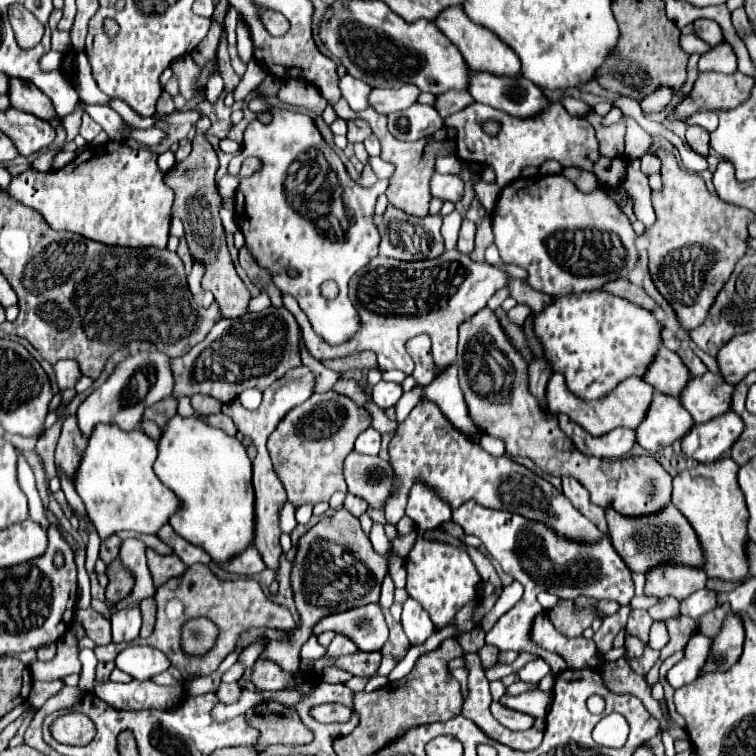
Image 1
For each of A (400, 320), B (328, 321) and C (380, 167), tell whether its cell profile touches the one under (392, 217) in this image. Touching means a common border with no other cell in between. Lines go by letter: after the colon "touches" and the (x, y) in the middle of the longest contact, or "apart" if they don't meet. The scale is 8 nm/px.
A: touches (409, 260)
B: touches (380, 237)
C: apart

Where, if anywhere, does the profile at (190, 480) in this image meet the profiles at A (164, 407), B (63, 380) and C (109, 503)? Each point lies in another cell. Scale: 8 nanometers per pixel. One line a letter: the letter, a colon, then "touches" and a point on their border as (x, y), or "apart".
A: touches (168, 419)
B: apart
C: touches (164, 484)

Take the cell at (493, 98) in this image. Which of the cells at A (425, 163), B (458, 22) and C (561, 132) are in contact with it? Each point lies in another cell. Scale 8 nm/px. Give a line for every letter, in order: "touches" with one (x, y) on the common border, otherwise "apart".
A: apart
B: touches (493, 72)
C: touches (508, 113)

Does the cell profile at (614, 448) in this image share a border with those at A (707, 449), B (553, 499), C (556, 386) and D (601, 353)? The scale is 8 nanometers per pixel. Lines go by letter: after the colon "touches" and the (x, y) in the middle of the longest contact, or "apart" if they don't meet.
A: apart
B: apart
C: touches (588, 431)
D: apart

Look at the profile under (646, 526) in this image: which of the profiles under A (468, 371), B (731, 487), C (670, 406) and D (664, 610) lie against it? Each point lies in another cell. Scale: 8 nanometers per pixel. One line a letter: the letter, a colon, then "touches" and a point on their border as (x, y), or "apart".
A: touches (636, 517)
B: touches (693, 531)
C: apart
D: apart

